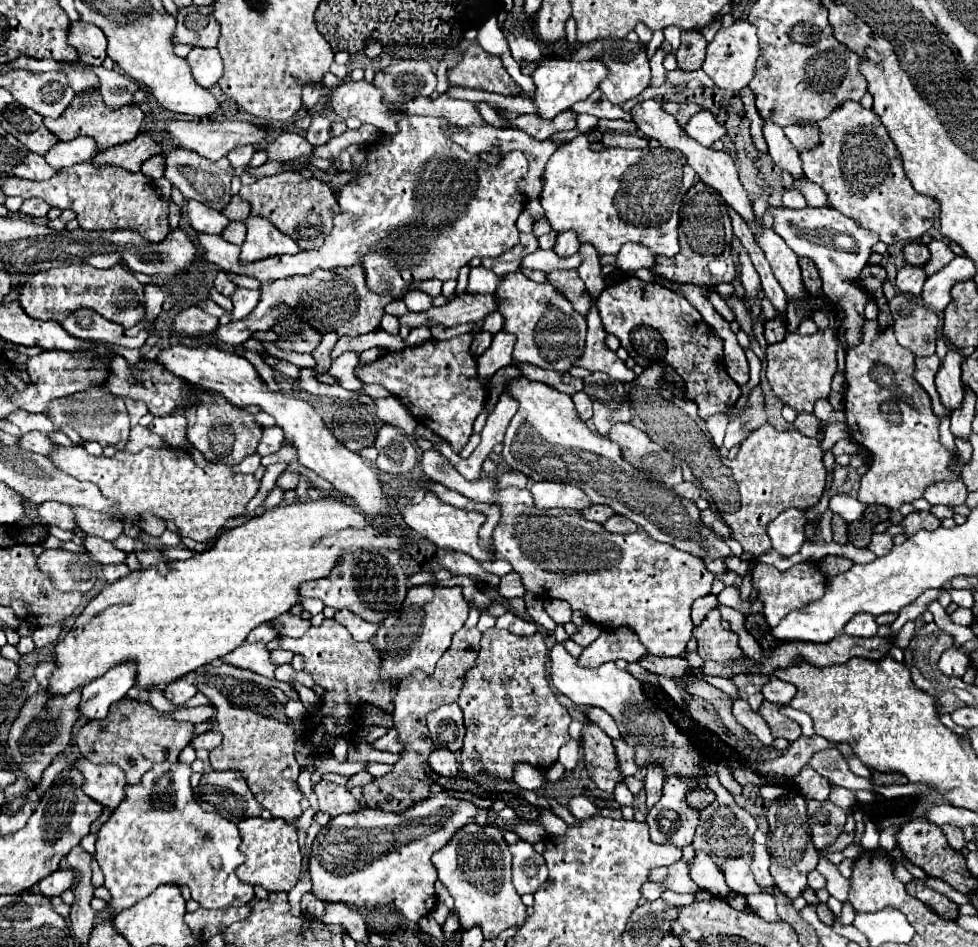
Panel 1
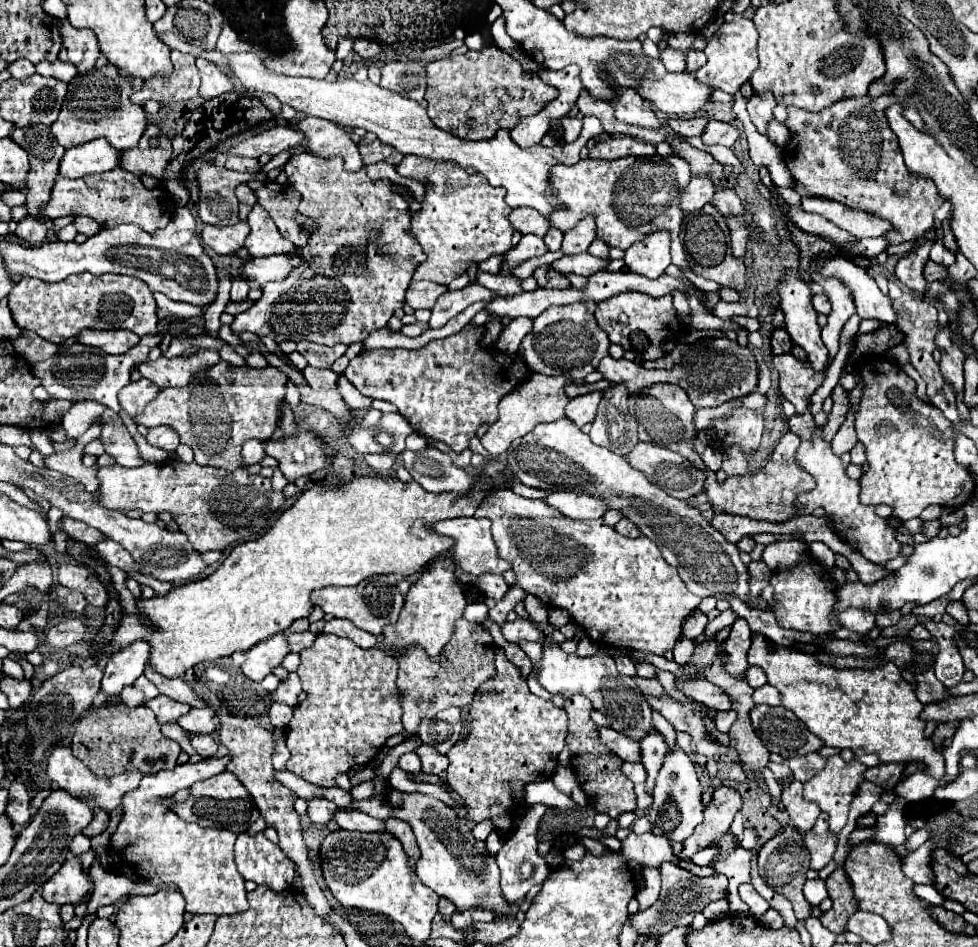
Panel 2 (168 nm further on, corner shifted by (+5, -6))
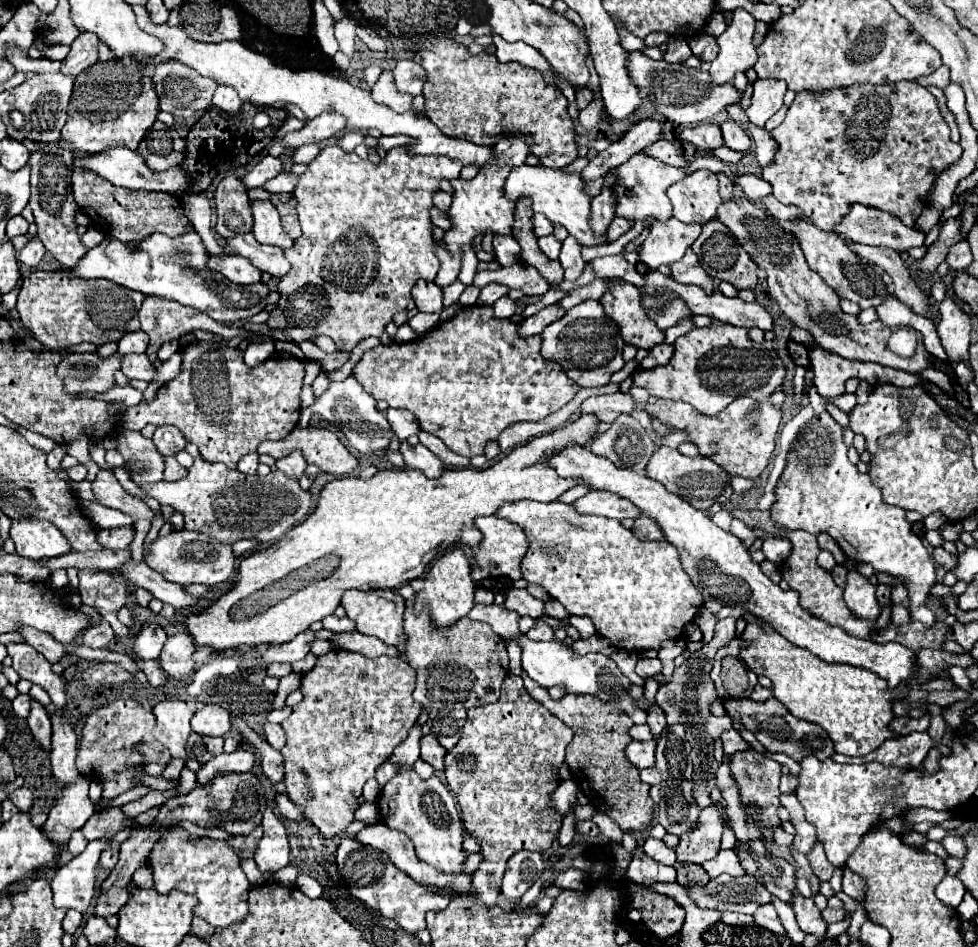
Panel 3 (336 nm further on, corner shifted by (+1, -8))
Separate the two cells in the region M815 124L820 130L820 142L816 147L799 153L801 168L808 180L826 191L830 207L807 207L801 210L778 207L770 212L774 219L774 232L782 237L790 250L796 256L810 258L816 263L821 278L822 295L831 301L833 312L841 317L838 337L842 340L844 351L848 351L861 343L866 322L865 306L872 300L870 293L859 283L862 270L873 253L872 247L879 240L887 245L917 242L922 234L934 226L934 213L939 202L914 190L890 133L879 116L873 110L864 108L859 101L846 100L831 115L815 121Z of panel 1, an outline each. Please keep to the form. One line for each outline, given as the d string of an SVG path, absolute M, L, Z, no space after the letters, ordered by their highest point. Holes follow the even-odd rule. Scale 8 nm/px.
M846 100L831 115L815 121L815 124L820 130L820 142L816 147L799 153L801 168L808 180L826 191L831 208L852 218L861 228L877 231L879 240L887 245L896 242L915 243L934 226L934 213L939 202L914 190L890 133L873 110L864 108L859 101Z
M785 207L771 209L773 217L773 229L778 236L781 236L784 242L788 244L790 250L799 257L806 257L816 263L816 269L820 276L822 284L822 295L833 304L833 312L841 317L841 327L838 331L838 337L842 340L844 351L855 348L859 345L863 336L866 303L871 301L870 293L864 290L859 283L859 277L872 252L872 247L879 241L877 231L866 230L861 228L856 221L848 218L831 207L807 207L801 210L794 210Z

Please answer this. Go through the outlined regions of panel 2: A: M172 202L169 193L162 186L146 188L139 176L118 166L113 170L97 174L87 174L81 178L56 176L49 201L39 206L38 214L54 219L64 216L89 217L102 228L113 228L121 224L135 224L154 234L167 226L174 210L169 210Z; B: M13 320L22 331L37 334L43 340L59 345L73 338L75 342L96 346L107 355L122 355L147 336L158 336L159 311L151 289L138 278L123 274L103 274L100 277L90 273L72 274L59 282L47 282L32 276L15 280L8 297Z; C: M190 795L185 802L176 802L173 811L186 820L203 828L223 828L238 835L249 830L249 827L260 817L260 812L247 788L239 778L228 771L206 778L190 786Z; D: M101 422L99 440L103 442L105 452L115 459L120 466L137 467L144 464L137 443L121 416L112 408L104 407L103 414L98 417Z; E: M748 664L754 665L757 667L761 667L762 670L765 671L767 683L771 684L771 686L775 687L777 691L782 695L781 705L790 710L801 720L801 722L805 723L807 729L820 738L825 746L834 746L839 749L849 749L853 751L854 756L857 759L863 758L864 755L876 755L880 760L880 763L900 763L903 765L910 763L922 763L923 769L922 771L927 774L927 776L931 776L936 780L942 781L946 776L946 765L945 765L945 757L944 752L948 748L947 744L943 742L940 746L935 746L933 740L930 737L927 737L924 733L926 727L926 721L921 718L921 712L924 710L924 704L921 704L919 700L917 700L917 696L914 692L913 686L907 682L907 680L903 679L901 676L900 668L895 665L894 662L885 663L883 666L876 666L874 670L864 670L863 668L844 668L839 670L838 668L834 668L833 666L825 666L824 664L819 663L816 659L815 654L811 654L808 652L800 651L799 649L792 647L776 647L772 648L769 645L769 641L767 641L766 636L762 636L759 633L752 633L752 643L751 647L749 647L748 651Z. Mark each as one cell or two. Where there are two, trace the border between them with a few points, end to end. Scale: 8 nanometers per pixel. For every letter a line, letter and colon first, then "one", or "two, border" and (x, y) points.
A: one
B: two, border (73, 338), (83, 328), (129, 329), (140, 338)
C: one
D: one
E: one

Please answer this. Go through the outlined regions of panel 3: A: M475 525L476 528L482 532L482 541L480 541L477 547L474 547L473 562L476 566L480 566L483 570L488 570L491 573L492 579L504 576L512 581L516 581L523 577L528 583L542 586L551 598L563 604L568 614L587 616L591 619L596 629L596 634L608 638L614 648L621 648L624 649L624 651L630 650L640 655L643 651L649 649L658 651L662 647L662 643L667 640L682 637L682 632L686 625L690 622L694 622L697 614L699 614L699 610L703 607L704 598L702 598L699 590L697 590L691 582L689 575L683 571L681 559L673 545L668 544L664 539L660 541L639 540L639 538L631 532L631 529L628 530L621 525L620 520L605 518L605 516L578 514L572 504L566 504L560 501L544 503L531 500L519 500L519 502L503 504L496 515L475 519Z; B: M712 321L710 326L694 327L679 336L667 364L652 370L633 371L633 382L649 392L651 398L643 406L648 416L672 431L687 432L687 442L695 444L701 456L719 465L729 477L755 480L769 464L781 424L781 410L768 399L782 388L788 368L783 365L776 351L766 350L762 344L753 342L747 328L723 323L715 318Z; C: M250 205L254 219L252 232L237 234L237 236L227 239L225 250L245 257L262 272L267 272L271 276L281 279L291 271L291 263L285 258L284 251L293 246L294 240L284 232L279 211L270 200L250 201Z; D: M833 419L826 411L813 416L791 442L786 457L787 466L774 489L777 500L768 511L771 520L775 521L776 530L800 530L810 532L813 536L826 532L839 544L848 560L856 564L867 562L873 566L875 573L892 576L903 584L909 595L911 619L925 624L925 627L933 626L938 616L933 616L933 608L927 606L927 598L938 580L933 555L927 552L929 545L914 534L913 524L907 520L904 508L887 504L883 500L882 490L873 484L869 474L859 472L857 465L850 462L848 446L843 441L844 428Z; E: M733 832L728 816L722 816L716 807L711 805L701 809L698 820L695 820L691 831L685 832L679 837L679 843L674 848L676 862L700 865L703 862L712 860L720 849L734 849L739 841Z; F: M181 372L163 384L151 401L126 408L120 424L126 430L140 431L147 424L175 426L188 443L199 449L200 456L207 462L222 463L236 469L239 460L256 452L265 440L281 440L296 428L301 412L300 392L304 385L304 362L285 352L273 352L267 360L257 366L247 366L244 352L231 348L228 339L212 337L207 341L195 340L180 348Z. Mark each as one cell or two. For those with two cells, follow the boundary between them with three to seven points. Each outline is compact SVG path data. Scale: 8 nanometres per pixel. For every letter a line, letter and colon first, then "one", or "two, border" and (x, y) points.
A: two, border (495, 515), (517, 524), (526, 533), (528, 547), (519, 562), (522, 576)
B: two, border (651, 398), (686, 401), (705, 415), (717, 414), (740, 396), (757, 400), (767, 399)
C: two, border (252, 232), (254, 237), (261, 243), (275, 245), (284, 250)
D: one
E: two, border (724, 816), (719, 843), (720, 848)
F: one

